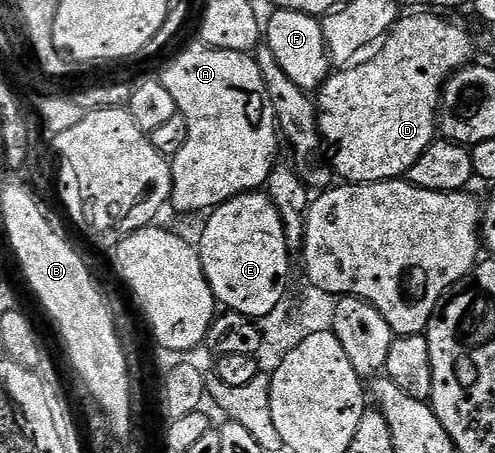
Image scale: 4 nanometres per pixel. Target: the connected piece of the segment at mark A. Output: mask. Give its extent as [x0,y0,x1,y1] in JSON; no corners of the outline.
[159,45,279,213]

